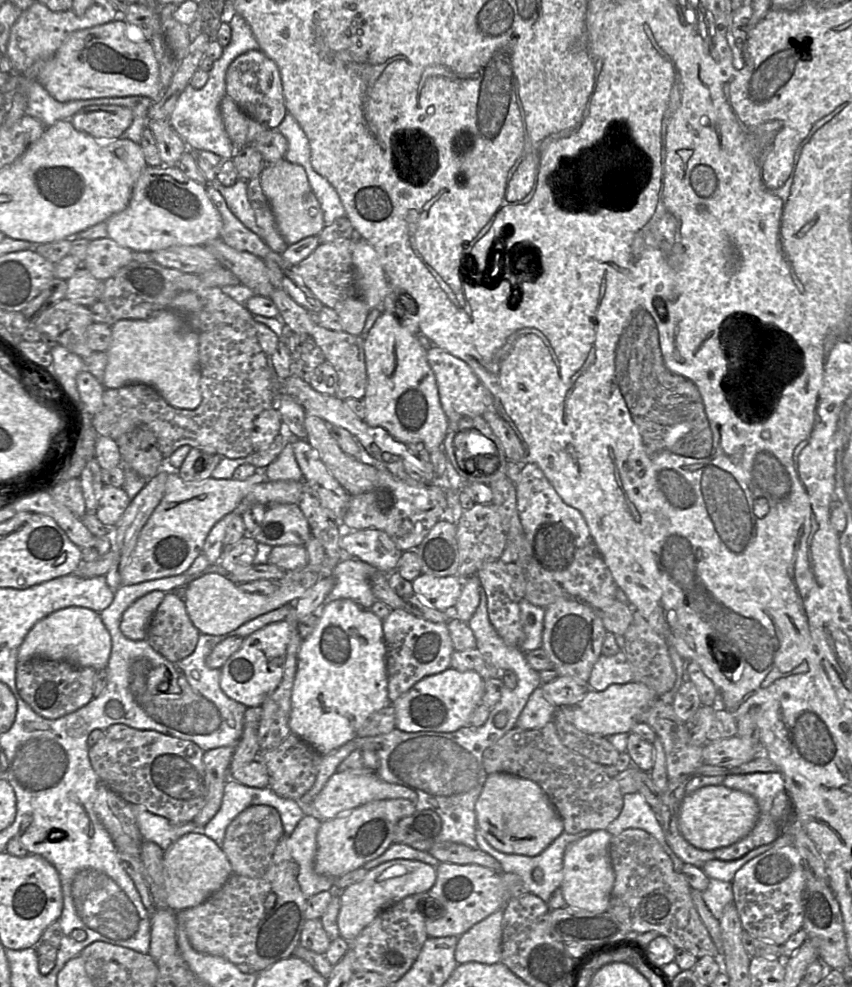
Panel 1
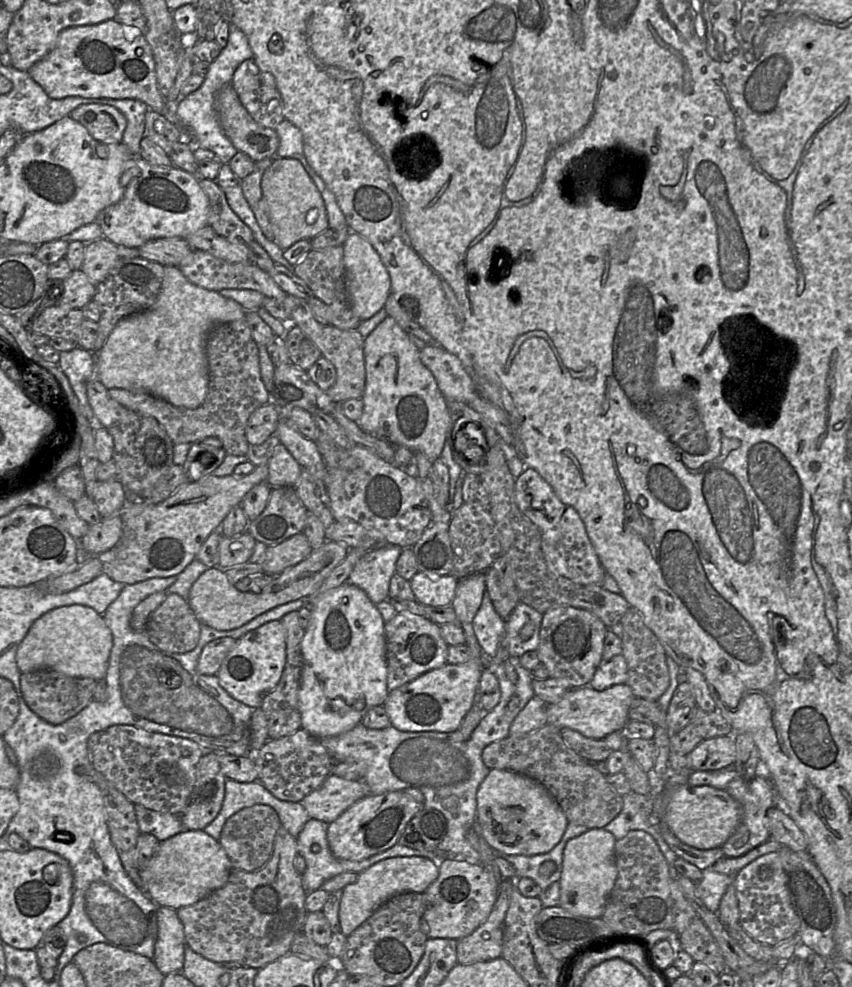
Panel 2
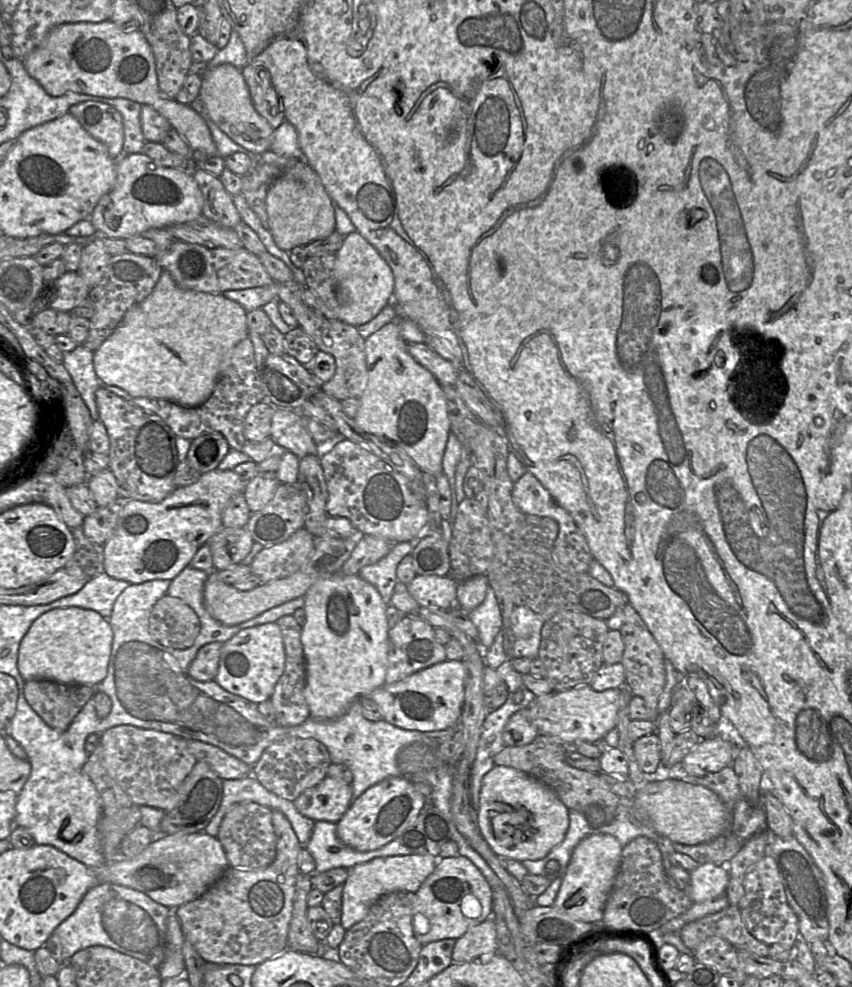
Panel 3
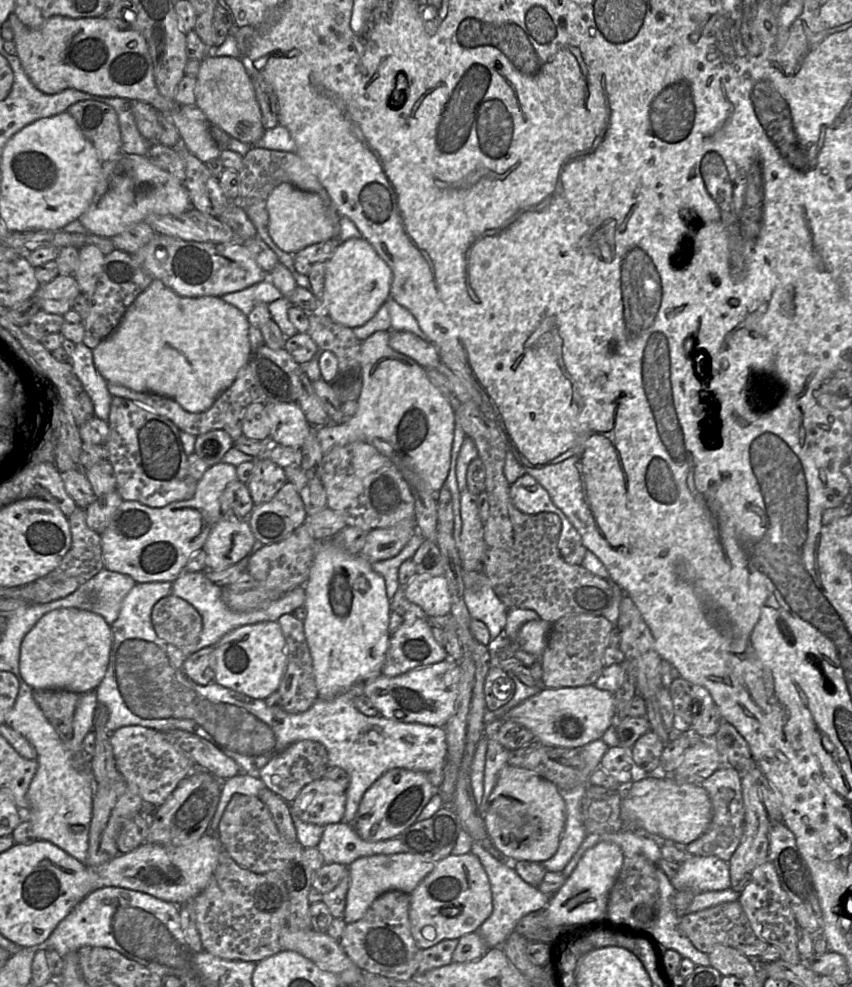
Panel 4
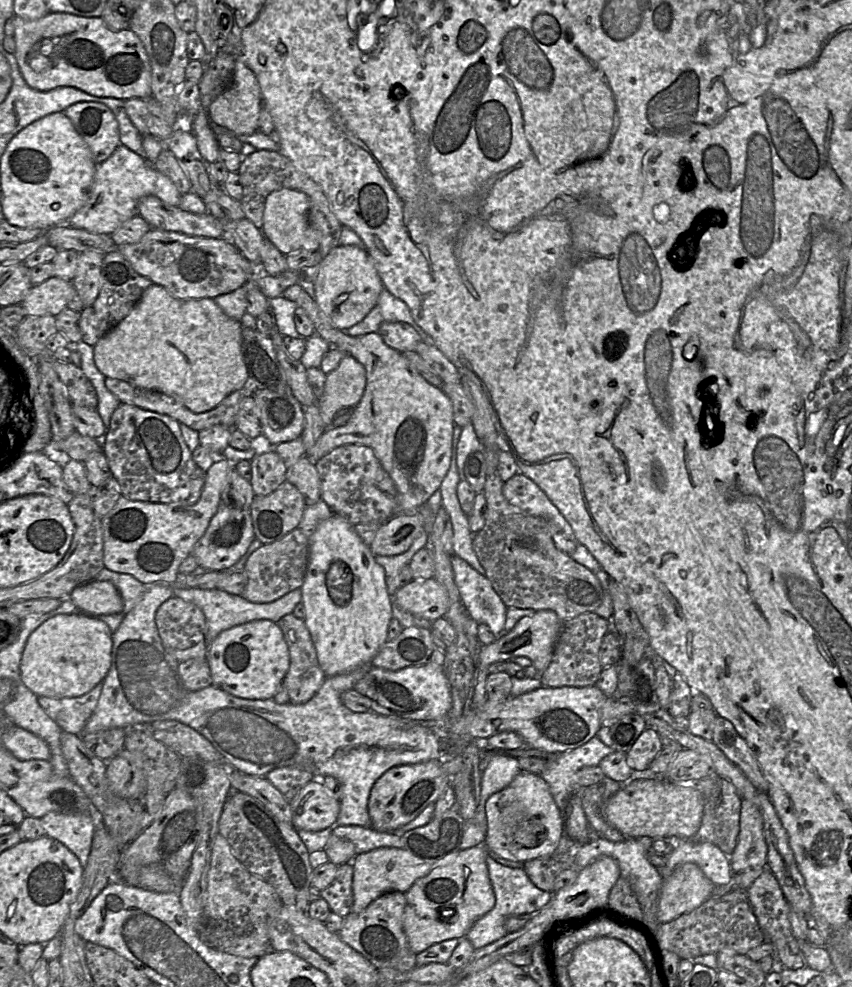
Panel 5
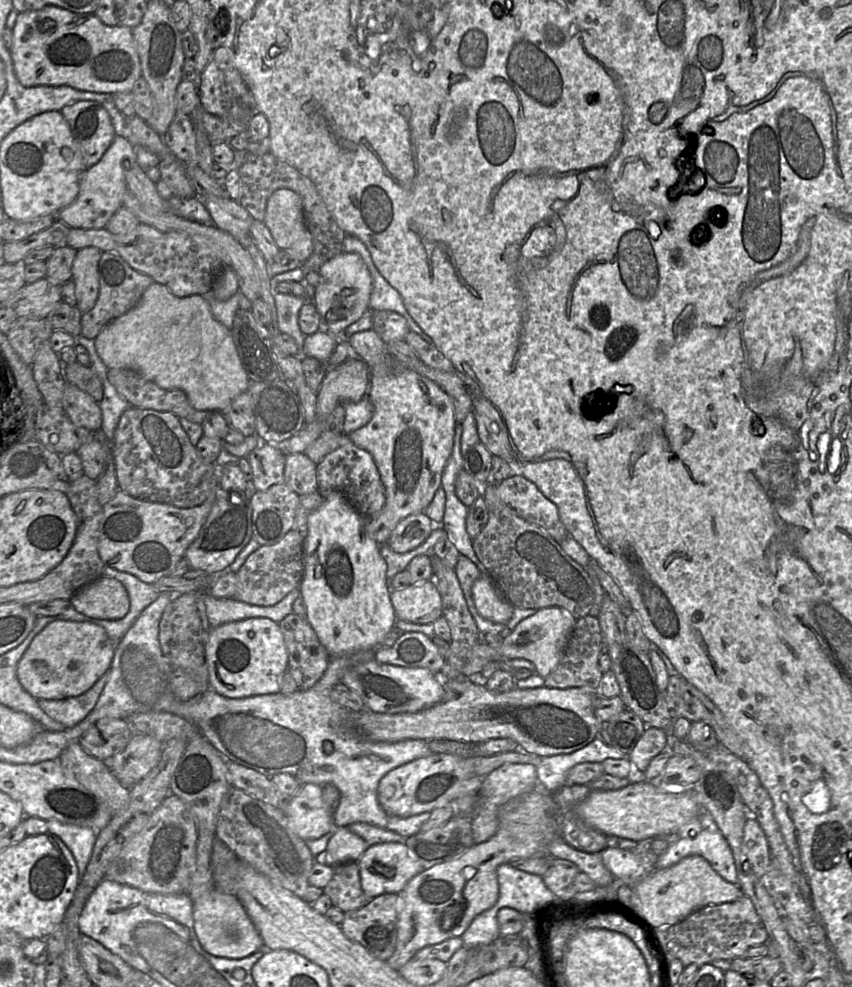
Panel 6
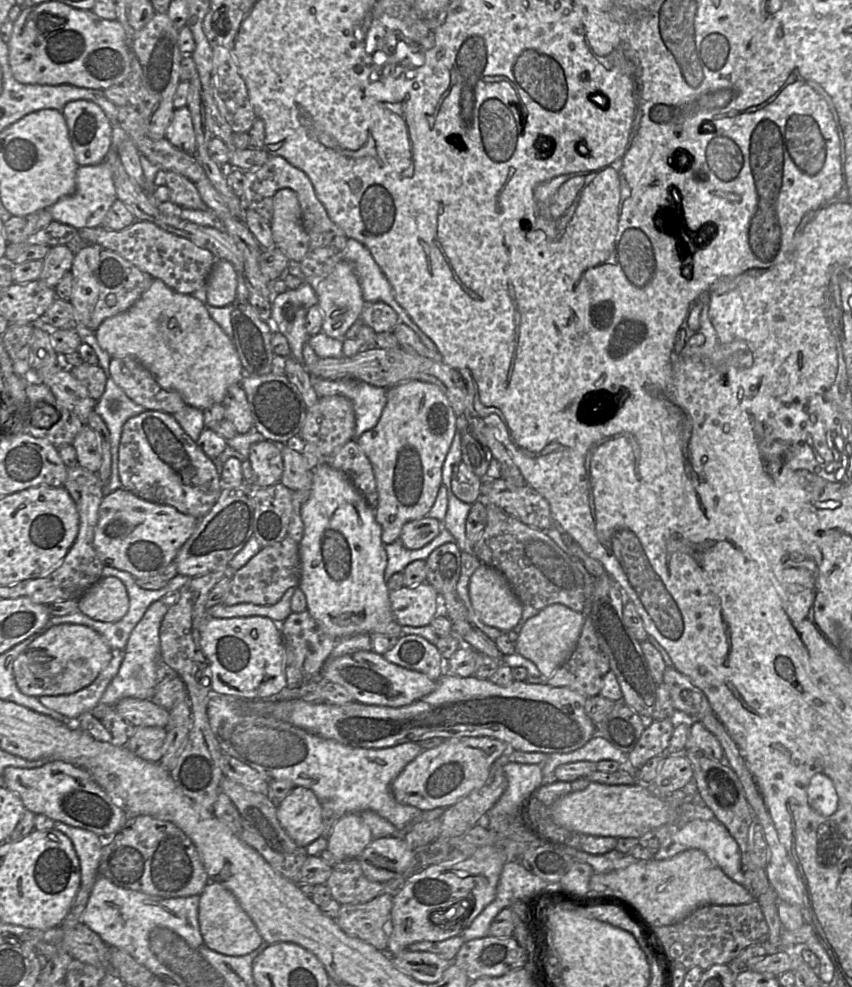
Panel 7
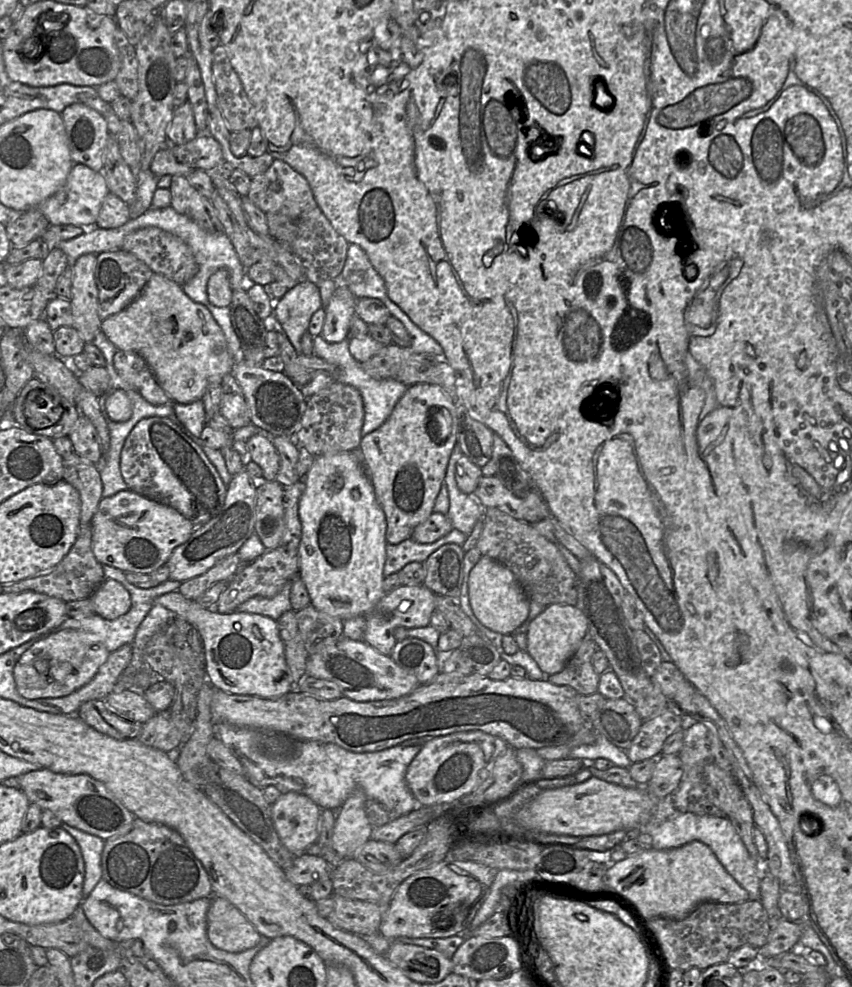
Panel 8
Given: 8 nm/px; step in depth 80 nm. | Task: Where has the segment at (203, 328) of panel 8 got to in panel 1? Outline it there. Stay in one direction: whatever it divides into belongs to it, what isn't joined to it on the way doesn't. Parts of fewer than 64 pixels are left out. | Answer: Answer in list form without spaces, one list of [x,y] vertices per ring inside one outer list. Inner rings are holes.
[[[172,309],[161,310],[144,320],[120,320],[112,326],[112,340],[106,351],[107,365],[102,385],[117,389],[130,384],[145,384],[154,388],[172,407],[196,409],[201,401],[199,339],[182,315]]]

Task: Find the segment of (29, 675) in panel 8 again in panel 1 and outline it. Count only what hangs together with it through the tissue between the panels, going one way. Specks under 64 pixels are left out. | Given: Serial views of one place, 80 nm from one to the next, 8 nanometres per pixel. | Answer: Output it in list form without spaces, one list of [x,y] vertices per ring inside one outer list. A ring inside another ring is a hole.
[[[71,606],[60,609],[38,621],[24,638],[18,650],[18,662],[33,658],[67,661],[79,667],[92,667],[97,671],[108,665],[112,642],[101,617],[91,609]]]

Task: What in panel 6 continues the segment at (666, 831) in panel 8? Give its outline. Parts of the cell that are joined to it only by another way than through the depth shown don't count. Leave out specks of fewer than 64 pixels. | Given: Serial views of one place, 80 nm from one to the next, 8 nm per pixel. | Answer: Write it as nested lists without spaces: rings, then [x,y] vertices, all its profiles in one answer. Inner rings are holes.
[[[717,827],[704,828],[694,837],[680,838],[677,842],[669,845],[667,850],[659,855],[654,869],[661,870],[671,867],[691,855],[703,857],[724,880],[738,885],[738,876],[732,850]]]

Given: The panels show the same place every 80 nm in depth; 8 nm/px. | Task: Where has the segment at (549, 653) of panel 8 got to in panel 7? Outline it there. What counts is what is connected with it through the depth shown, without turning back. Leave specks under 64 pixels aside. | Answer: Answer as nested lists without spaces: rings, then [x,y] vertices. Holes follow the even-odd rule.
[[[559,603],[549,605],[525,622],[514,643],[515,653],[532,661],[541,675],[548,679],[575,650],[584,621],[581,612]]]

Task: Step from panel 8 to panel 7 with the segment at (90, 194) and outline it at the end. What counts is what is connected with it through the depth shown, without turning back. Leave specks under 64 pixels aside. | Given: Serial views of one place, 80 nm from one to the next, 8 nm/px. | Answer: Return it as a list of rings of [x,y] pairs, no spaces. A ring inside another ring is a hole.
[[[103,161],[98,165],[79,166],[76,171],[76,188],[73,194],[59,199],[48,211],[54,221],[82,230],[101,226],[108,210],[117,199],[112,171]]]

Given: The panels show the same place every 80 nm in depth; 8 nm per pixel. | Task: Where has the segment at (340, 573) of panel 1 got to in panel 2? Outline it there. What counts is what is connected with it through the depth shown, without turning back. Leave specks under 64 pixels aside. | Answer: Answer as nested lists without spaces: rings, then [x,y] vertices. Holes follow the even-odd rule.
[[[386,545],[370,550],[355,565],[346,583],[362,589],[375,605],[389,599],[390,581],[403,548]]]

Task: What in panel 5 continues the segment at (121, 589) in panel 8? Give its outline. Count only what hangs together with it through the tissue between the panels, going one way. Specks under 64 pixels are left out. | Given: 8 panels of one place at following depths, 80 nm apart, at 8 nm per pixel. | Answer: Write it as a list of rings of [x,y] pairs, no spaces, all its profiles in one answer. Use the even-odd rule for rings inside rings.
[[[92,580],[76,587],[69,596],[83,614],[111,615],[120,613],[123,600],[117,588],[108,581]]]

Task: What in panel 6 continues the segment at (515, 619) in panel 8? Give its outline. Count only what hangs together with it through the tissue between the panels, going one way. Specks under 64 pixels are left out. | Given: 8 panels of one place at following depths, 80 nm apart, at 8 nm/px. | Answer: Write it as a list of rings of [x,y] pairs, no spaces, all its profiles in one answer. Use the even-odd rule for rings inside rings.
[[[482,575],[472,586],[472,597],[479,614],[494,623],[507,624],[514,606],[499,592],[489,575]]]

